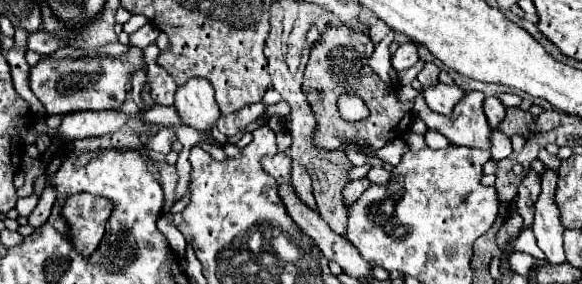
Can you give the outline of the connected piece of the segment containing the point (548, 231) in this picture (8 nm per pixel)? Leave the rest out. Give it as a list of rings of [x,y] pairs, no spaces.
[[[550,169],[542,175],[542,193],[534,205],[534,237],[538,247],[546,253],[546,261],[562,263],[564,257],[564,241],[562,233],[566,227],[562,225],[562,217],[558,213],[558,205],[554,205],[554,189],[558,175]]]

